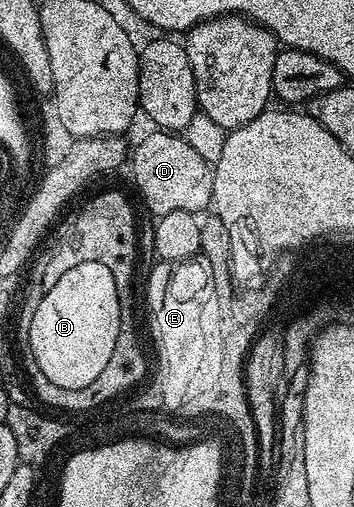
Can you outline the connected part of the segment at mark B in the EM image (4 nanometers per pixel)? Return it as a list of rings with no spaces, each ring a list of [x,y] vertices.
[[[84,262],[73,266],[55,284],[51,284],[39,304],[28,315],[29,318],[29,350],[33,353],[32,365],[38,366],[47,376],[51,384],[59,384],[59,388],[72,390],[91,384],[95,376],[107,364],[109,354],[115,352],[115,340],[121,331],[121,309],[119,308],[119,292],[115,292],[115,279],[111,272],[103,268],[103,264]]]

